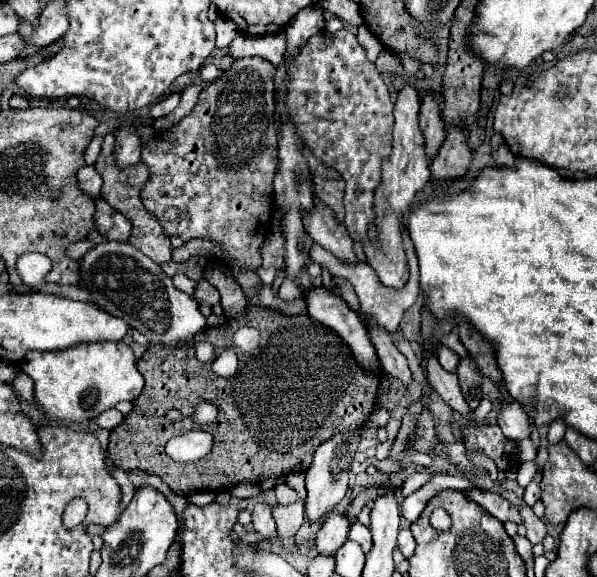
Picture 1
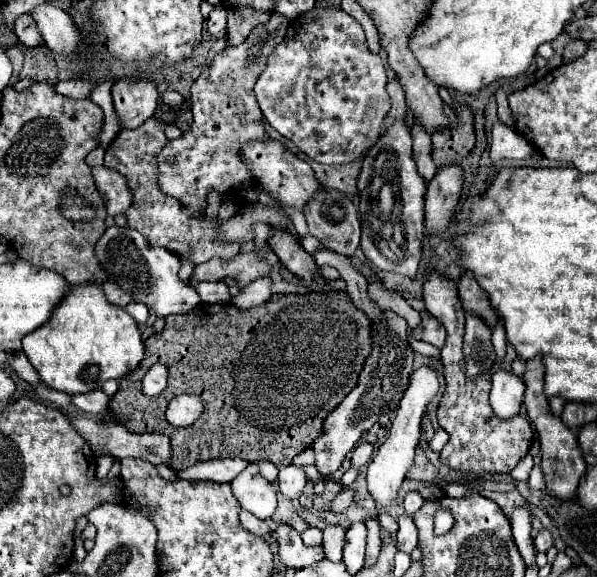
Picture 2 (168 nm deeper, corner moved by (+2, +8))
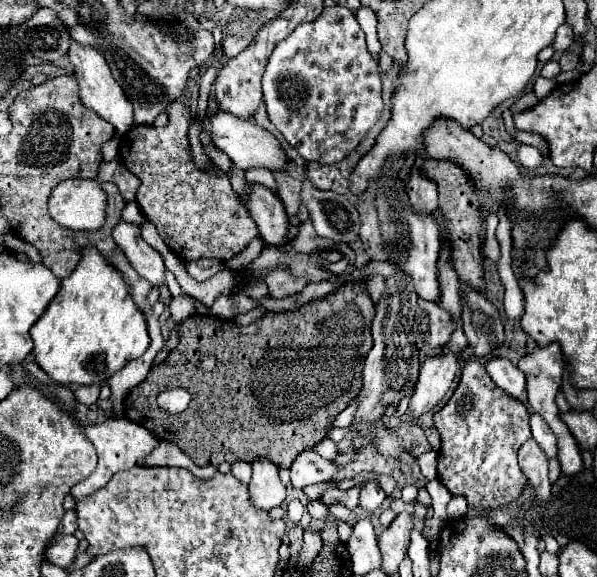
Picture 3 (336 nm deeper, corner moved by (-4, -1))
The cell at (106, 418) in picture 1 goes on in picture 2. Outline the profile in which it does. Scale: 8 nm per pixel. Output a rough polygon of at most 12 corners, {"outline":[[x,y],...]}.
{"outline":[[101,389],[71,397],[85,413],[103,413],[109,397]]}

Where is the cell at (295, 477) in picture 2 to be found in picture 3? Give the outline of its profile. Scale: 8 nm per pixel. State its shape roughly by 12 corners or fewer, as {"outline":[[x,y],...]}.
{"outline":[[315,450],[299,454],[291,466],[291,484],[305,486],[335,478],[335,462]]}

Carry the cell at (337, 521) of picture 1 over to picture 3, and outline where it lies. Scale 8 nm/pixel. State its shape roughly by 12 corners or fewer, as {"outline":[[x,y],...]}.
{"outline":[[375,482],[359,492],[359,508],[371,514],[383,504],[385,492]]}

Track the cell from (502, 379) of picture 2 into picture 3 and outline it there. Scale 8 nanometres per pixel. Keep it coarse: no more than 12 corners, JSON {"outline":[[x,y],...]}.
{"outline":[[505,358],[487,362],[493,382],[515,400],[525,394],[525,376]]}

